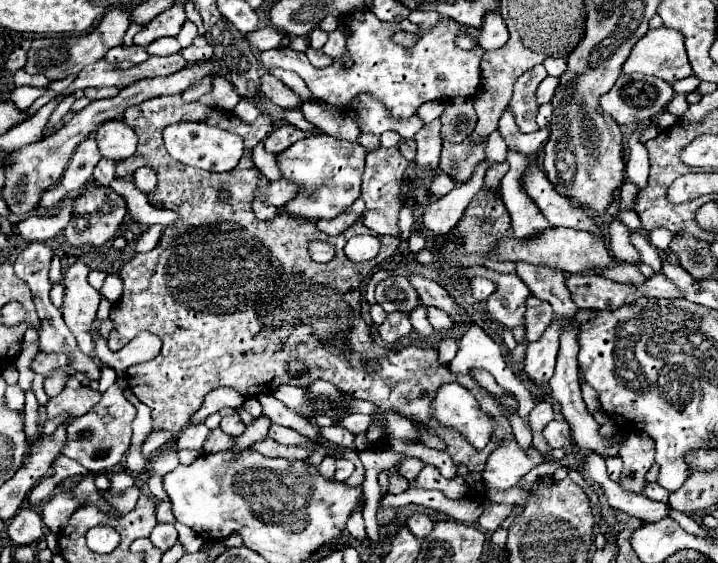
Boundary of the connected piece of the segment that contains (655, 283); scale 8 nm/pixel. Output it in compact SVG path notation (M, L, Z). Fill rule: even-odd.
M654 274L652 278L648 278L648 282L640 288L632 288L636 292L636 296L652 296L652 298L682 298L684 294L680 294L680 288L664 278L664 274Z

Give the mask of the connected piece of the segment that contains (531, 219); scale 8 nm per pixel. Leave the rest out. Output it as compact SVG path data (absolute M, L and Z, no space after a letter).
M508 152L506 162L510 164L506 176L500 184L500 196L510 212L514 238L528 238L544 228L550 228L550 224L544 220L542 212L536 208L536 204L520 190L520 176L526 166L526 158L518 152Z

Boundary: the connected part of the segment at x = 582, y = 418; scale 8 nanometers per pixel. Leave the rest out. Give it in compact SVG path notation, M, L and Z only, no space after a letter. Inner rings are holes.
M566 322L566 328L562 332L562 338L560 338L560 350L558 350L558 362L556 362L556 372L550 380L550 390L552 390L552 398L560 402L562 406L562 416L564 420L568 422L570 430L572 430L572 436L576 440L576 444L580 448L586 448L586 450L592 450L600 456L610 456L610 454L618 454L618 448L610 448L606 446L604 438L598 434L598 424L596 420L592 418L592 414L586 410L586 404L580 396L580 384L578 384L578 362L576 362L576 354L578 354L578 342L576 342L576 332L578 328L572 328L570 322Z

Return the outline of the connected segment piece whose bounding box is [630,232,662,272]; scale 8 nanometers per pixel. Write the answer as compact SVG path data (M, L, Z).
M632 232L630 234L630 244L636 246L636 250L638 250L638 254L640 254L640 258L642 258L644 264L652 266L654 272L660 272L662 270L662 262L660 262L658 250L640 232Z

